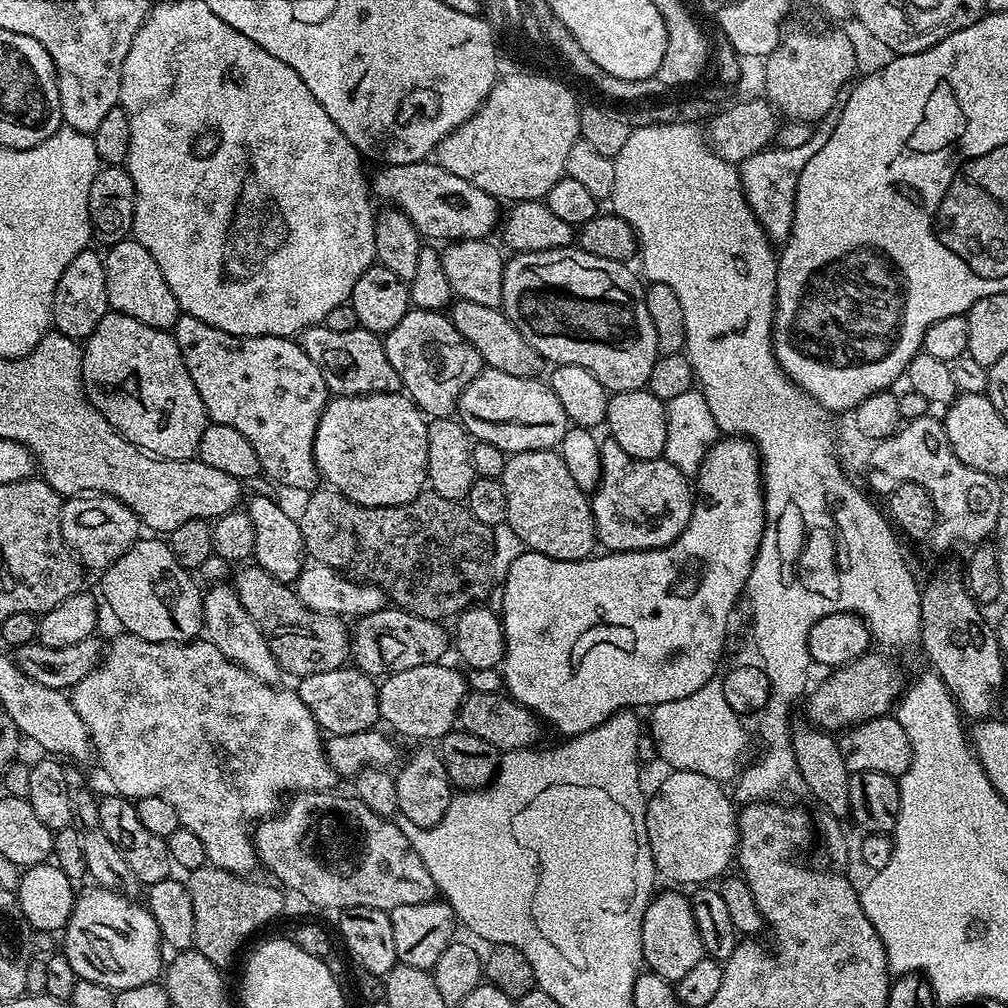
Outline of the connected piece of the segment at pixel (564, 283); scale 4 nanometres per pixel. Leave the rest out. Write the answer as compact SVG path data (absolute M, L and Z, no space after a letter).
M575 246L555 248L554 250L538 250L537 252L517 252L509 255L504 262L502 298L500 299L502 311L504 315L510 318L510 322L514 322L514 326L520 331L522 338L526 338L526 342L530 342L530 346L534 346L534 350L538 350L540 357L547 363L549 360L549 365L573 364L574 366L582 366L586 370L590 370L594 374L594 378L598 378L598 382L602 382L602 386L612 394L641 391L648 383L650 370L654 370L654 362L660 355L660 347L654 330L654 322L650 322L650 310L646 310L645 285L643 283L640 285L641 277L639 275L636 277L628 267L627 263L618 260L598 258L594 254L586 254L581 248Z

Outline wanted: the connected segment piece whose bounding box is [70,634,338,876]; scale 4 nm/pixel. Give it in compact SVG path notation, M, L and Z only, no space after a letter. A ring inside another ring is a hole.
M127 634L120 637L111 645L107 645L106 651L100 657L100 665L90 674L82 678L75 688L71 689L70 699L78 718L88 731L88 737L92 740L95 759L100 759L100 768L112 779L112 784L117 793L133 801L142 798L163 798L167 804L174 806L178 814L178 822L181 828L190 830L202 842L206 849L208 864L213 868L221 868L227 872L233 872L239 876L248 876L255 868L258 868L256 859L256 846L254 843L254 826L268 819L281 807L287 794L299 794L301 792L326 792L335 789L338 783L336 771L330 766L325 741L318 722L314 722L314 714L306 710L306 704L291 687L273 686L264 684L261 680L255 680L242 666L238 666L232 660L218 650L212 641L207 638L189 640L183 644L167 644L166 642L146 642L146 638L138 638Z

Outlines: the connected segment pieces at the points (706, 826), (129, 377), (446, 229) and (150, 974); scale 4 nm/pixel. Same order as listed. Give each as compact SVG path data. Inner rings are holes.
M675 770L667 773L669 776L661 782L656 788L656 793L647 797L644 809L646 810L646 838L650 842L650 850L652 851L652 857L656 863L656 871L661 877L664 876L668 880L673 880L673 885L684 886L680 884L692 884L691 886L704 886L709 882L715 881L717 878L723 877L725 873L729 871L727 869L733 867L736 860L736 850L740 842L740 826L738 823L738 808L734 803L733 797L726 791L724 793L725 785L719 780L714 778L706 778L706 774L698 774L697 772L678 772Z
M110 310L102 322L94 326L87 340L83 341L79 362L88 401L135 448L162 460L190 460L196 456L198 442L202 440L202 430L206 430L210 421L206 406L194 386L194 378L190 378L190 370L186 370L186 362L171 331L146 326L146 322L138 322L138 318Z
M421 162L419 164L390 164L379 169L381 172L371 177L370 188L384 199L391 201L395 207L414 222L414 226L421 237L432 240L444 240L443 242L455 242L458 240L482 240L491 237L492 231L497 231L502 220L502 204L496 197L486 194L486 190L478 190L466 178L458 178L458 174L450 174L439 162Z
M88 886L88 889L77 895L68 924L62 930L64 948L62 955L74 966L74 974L82 980L98 982L98 986L106 986L116 992L126 990L130 986L146 986L153 983L161 975L160 948L162 941L158 922L149 914L143 903L135 904L131 895L123 892L111 892L108 888Z

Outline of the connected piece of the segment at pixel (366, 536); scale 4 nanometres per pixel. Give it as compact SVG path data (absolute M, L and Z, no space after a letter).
M331 486L317 487L309 496L312 497L305 502L304 509L298 512L305 553L315 563L330 566L351 580L381 588L385 597L400 610L418 618L448 622L467 608L487 601L493 591L493 529L478 522L461 501L447 500L425 490L405 504L375 508L356 504Z

